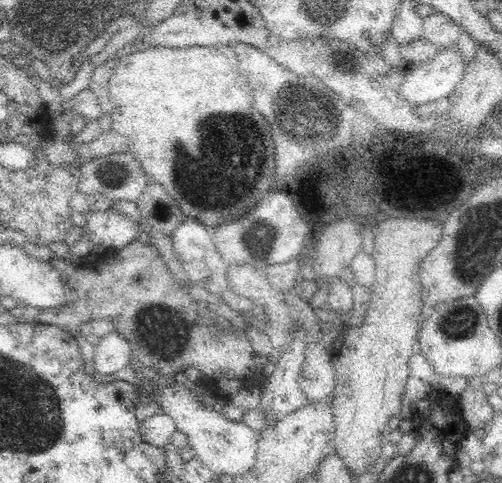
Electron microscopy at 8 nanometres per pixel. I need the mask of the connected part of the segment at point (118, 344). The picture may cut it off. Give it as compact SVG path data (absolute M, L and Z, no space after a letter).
M108 334L100 340L96 346L96 354L93 357L93 366L96 371L104 375L113 375L129 366L132 362L130 357L130 344L120 334Z

